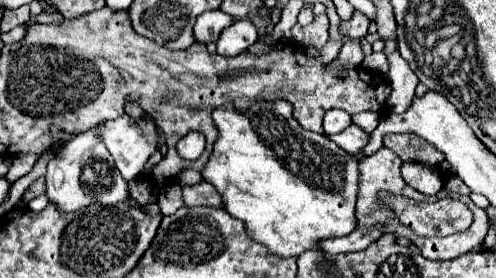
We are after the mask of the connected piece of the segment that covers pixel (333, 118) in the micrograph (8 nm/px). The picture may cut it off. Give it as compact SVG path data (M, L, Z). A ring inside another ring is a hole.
M333 109L333 111L327 111L325 119L323 119L323 129L327 135L335 135L335 133L341 133L345 131L347 127L351 125L351 117L341 111L341 109Z

